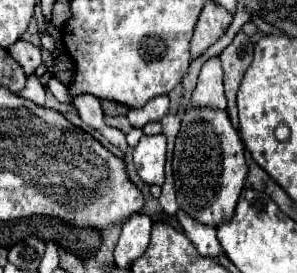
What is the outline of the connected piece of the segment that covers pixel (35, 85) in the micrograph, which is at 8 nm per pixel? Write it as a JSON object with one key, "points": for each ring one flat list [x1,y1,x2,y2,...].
{"points":[[29,76,25,88,19,92,23,98,29,98,31,102,35,102,37,106,43,106,45,104,45,90,41,86,41,82,35,78,35,76]]}

